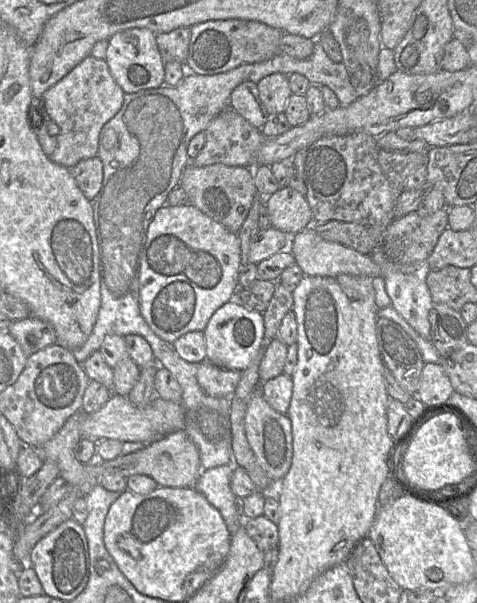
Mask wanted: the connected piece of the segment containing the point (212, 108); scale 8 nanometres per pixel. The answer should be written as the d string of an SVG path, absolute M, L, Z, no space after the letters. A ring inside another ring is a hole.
M314 39L312 55L304 60L279 51L266 61L241 64L227 72L212 75L187 72L175 86L163 84L124 94L122 107L104 124L99 134L97 156L103 164L103 180L100 191L91 200L100 249L100 308L84 345L71 350L76 360L83 364L93 352L99 351L107 335L140 335L148 342L159 366L169 370L178 381L182 389L181 404L190 414L184 431L197 446L202 467L194 488L219 511L230 536L243 526L241 505L230 486L233 472L238 467L232 461L230 397L217 398L206 394L196 378L199 363L182 359L172 343L158 337L148 326L140 312L138 267L148 226L156 211L167 203L168 194L179 185L183 171L190 163L187 154L190 140L204 131L216 115L230 107L230 95L240 83L252 81L257 84L272 73L299 73L311 84L328 86L336 94L340 106L348 106L362 95L352 85L343 62L333 62L317 39ZM201 410L213 410L228 417L227 438L211 441L202 433L195 420Z

